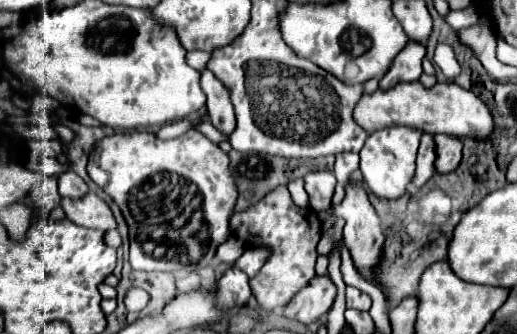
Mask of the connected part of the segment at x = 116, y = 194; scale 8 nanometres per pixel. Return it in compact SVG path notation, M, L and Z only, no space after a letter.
M188 130L172 140L160 140L150 132L130 132L106 136L94 146L88 160L88 176L112 196L126 218L130 234L130 266L144 272L160 270L178 274L182 270L194 272L200 266L208 266L216 248L232 236L228 218L232 216L238 188L228 166L228 154L198 130Z

